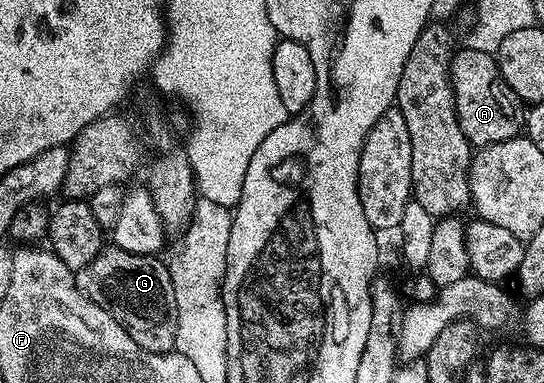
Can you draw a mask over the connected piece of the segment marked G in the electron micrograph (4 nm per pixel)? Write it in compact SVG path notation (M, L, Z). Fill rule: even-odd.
M104 247L86 267L75 270L74 276L78 291L109 313L138 347L151 353L171 353L176 347L178 307L174 307L170 271L160 260L159 256L143 257L115 247Z

